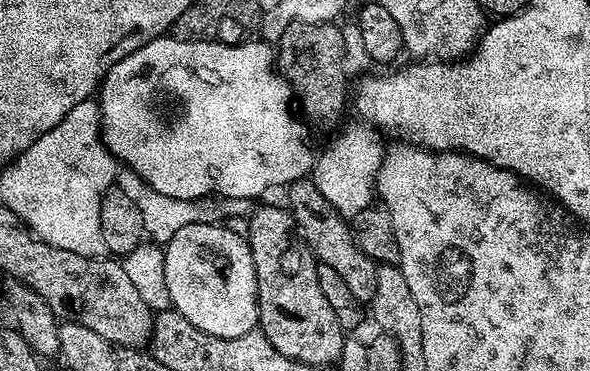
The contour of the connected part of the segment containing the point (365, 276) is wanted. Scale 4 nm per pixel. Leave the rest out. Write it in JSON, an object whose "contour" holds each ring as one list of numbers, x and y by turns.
{"contour":[[311,178,297,179,287,188,286,194,288,194,289,203,287,206,296,216,297,224,303,228,303,237,311,247,312,254,320,263,330,265,334,273,340,274,342,281,350,285,350,293,354,293,354,297,361,305,371,304,375,297,375,290,378,289,378,273,376,272,378,265,366,253,362,253,362,249,356,243,349,220,339,215,330,205,330,201,322,197,322,193,312,184]]}

